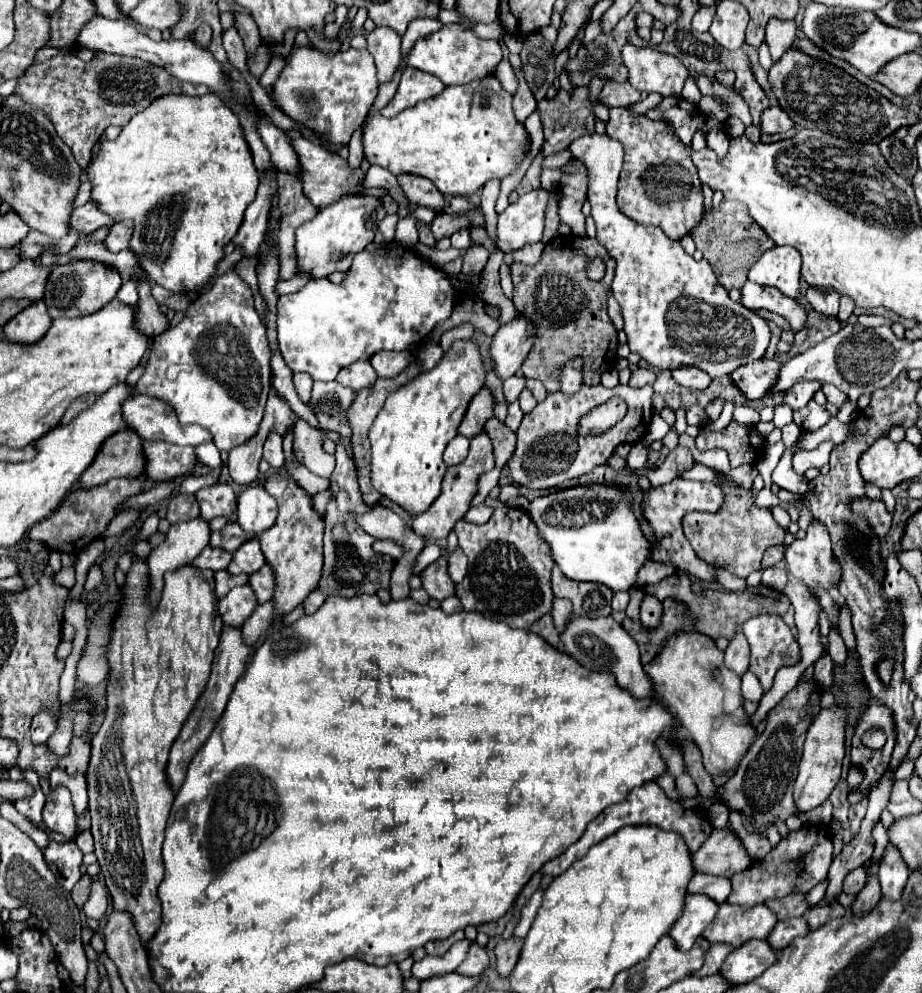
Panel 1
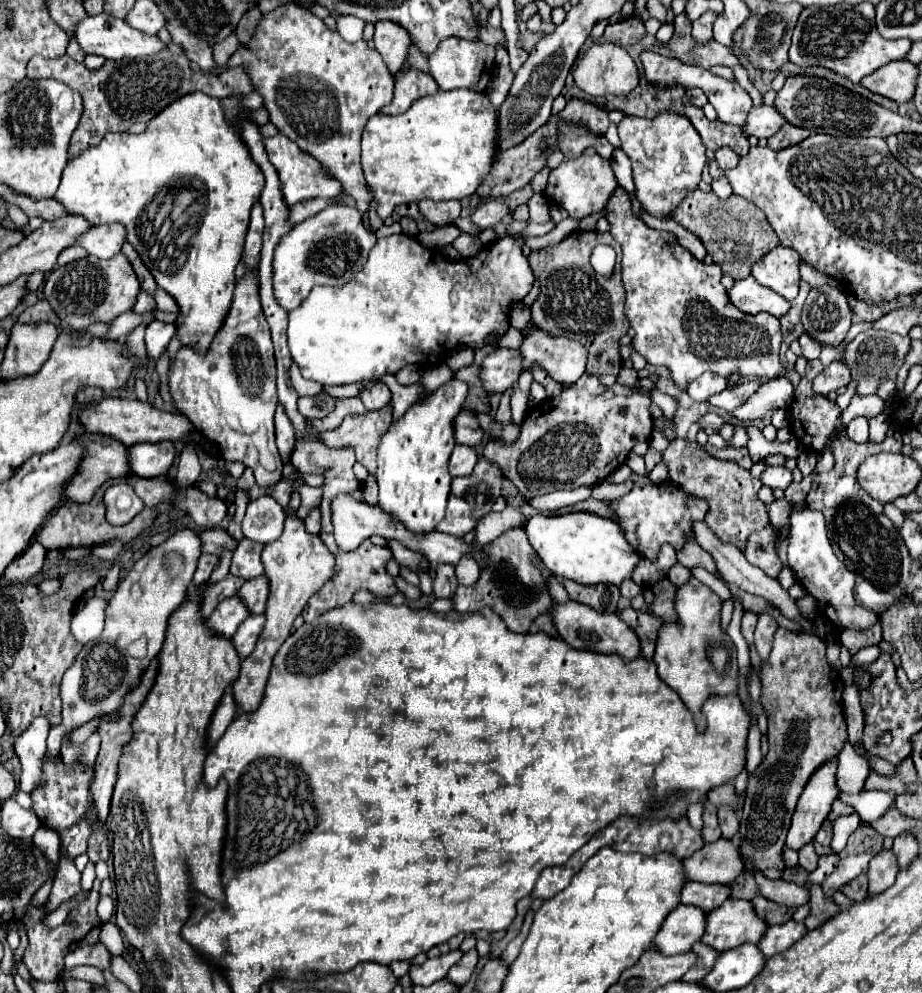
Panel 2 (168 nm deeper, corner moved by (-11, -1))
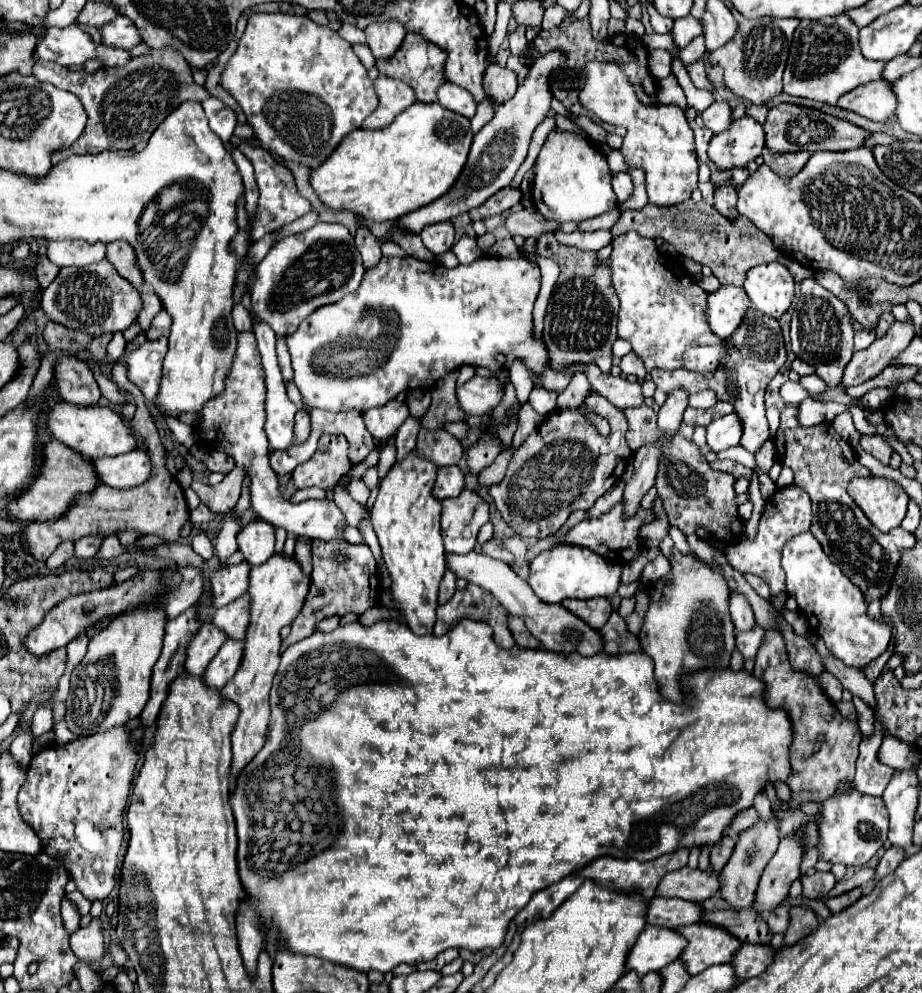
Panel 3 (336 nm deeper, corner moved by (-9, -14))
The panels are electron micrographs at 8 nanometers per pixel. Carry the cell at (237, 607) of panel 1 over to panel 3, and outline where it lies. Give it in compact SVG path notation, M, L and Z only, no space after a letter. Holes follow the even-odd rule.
M212 623L202 625L198 635L194 635L186 649L186 673L202 675L202 669L206 669L206 663L210 663L210 659L216 655L218 647L222 647L224 641L226 637Z

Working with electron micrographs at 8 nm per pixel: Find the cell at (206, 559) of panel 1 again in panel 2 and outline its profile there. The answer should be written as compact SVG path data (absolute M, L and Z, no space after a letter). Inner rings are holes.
M202 554L200 560L198 560L198 570L194 574L194 584L196 586L204 584L210 578L210 572L214 570L216 564L218 564L218 556L214 556L214 554Z

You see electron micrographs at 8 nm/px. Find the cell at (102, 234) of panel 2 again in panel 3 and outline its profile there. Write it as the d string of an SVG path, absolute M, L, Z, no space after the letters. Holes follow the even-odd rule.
M70 239L50 241L46 247L46 257L58 267L66 267L66 265L84 267L90 263L98 263L104 259L104 253L106 253L104 243L88 245L88 243L78 243Z

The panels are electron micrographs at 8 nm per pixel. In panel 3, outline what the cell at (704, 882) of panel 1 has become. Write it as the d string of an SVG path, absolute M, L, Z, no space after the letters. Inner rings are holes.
M654 897L650 899L646 909L646 925L658 925L668 929L692 925L698 921L698 911L702 911L700 905L686 903L684 899Z

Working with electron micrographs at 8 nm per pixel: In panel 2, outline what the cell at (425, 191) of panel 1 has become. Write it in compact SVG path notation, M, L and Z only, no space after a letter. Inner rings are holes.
M424 198L418 202L418 208L426 216L426 220L430 220L436 226L454 224L454 218L460 216L460 202L448 202L448 200L434 202L430 198Z

